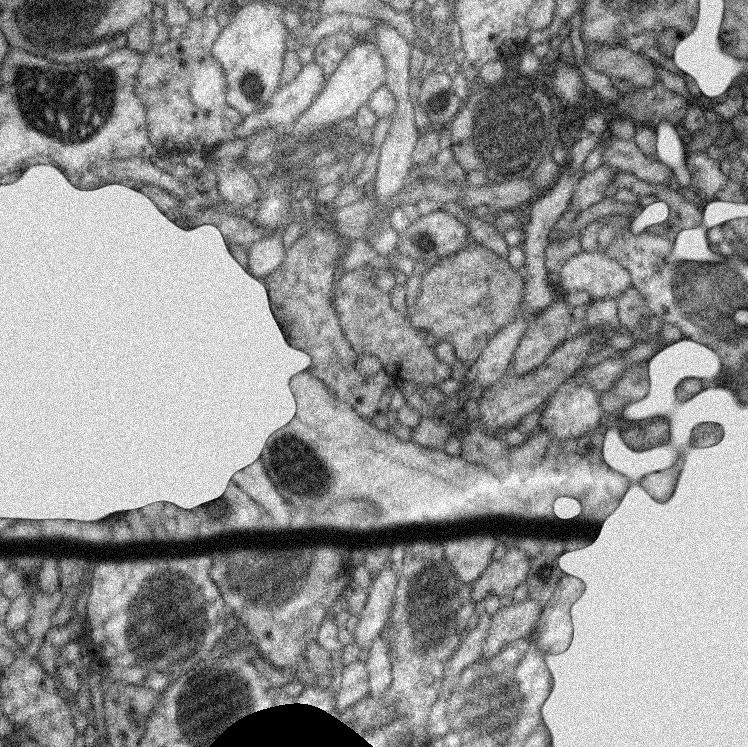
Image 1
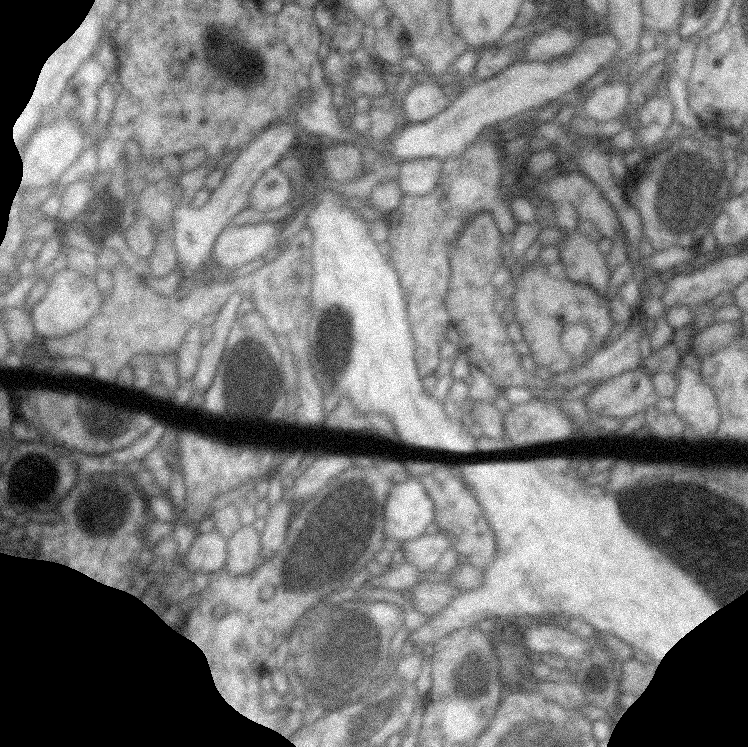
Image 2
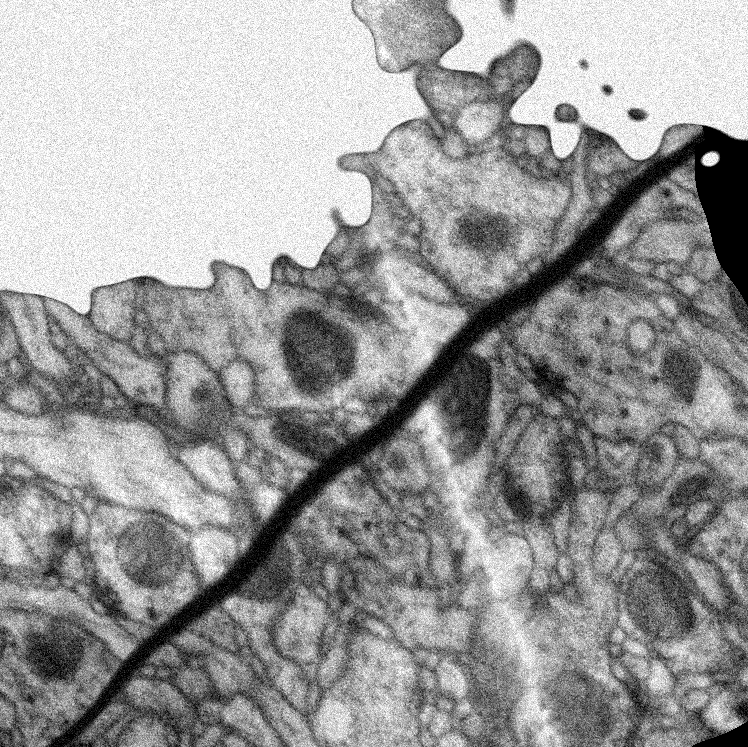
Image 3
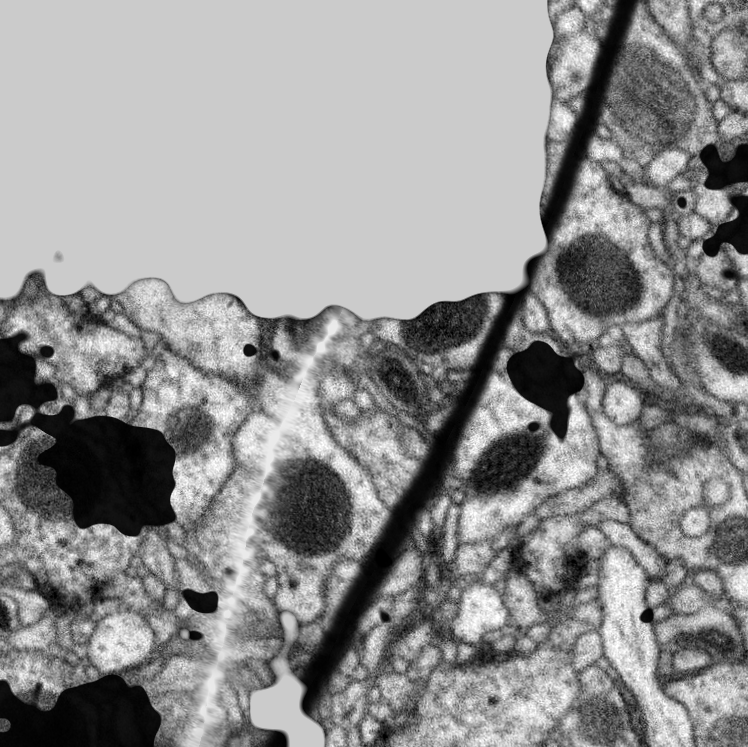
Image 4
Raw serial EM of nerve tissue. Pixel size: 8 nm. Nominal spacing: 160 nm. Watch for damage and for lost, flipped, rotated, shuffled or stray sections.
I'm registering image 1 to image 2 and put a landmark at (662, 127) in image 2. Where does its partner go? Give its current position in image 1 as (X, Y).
(459, 90)

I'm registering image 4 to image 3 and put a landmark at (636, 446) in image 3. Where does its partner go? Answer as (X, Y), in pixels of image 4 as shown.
(660, 580)

